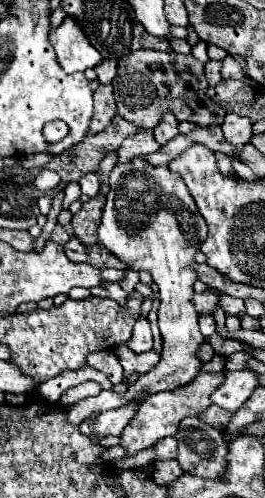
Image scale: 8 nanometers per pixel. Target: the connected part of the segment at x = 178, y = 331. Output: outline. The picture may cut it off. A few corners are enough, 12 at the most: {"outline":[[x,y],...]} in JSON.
{"outline":[[143,156],[111,170],[99,244],[151,272],[159,364],[93,412],[201,372],[193,256],[205,220],[179,174]]}

